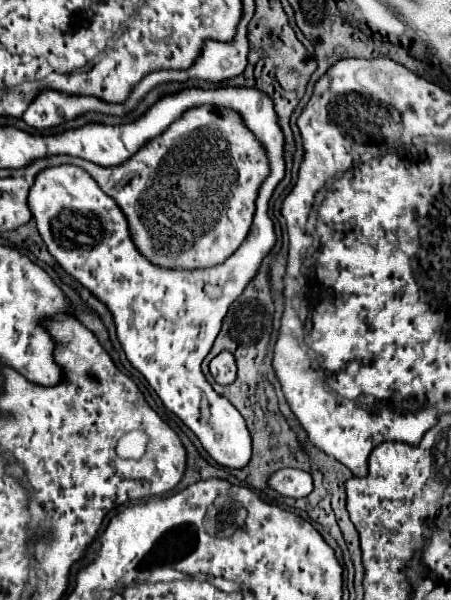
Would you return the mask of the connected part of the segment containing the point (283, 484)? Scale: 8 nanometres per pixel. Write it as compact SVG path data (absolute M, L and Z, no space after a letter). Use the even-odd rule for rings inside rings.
M282 468L268 478L268 486L288 498L306 498L312 492L312 476L298 468Z

